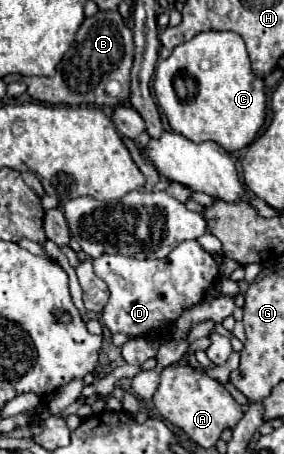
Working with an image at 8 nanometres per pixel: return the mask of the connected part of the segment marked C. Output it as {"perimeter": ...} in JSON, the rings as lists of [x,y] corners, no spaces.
{"perimeter":[[[203,32],[179,44],[169,58],[157,64],[153,88],[159,110],[167,118],[171,130],[191,142],[213,140],[223,150],[235,152],[249,146],[265,122],[265,84],[251,72],[245,42],[235,32]]]}

